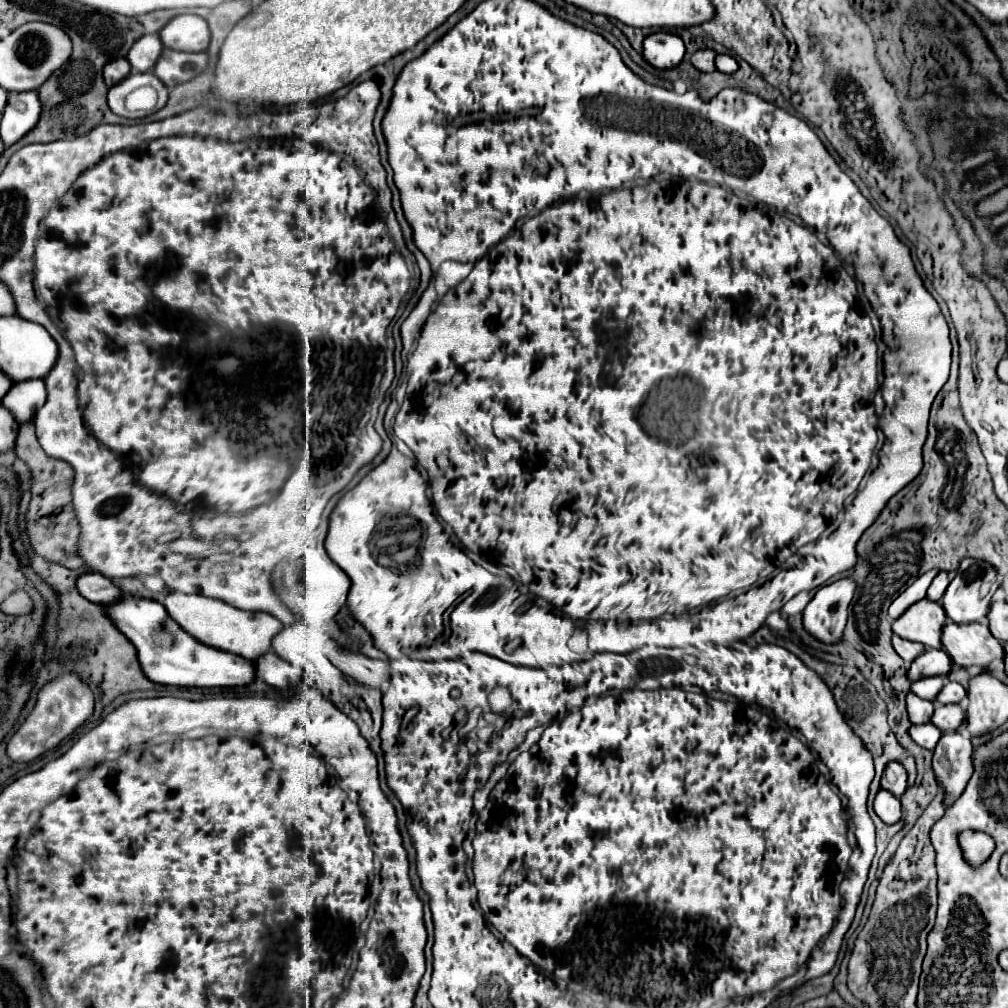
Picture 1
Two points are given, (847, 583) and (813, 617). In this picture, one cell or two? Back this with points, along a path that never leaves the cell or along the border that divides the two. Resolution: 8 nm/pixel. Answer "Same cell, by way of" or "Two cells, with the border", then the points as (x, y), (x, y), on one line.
Same cell, by way of (812, 613)

